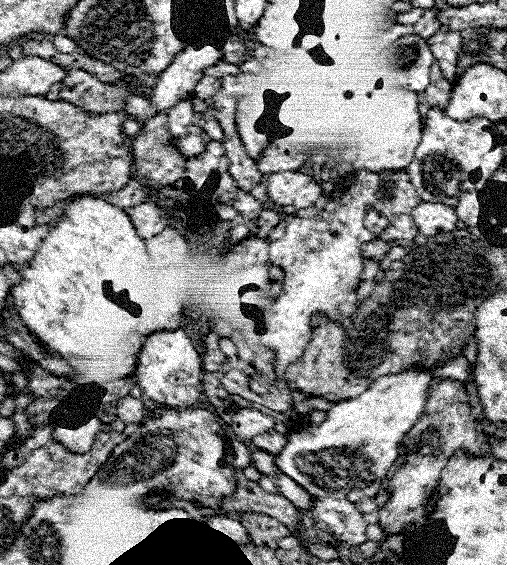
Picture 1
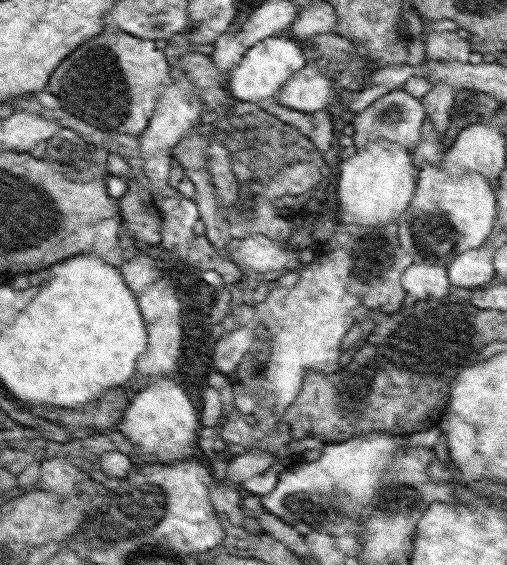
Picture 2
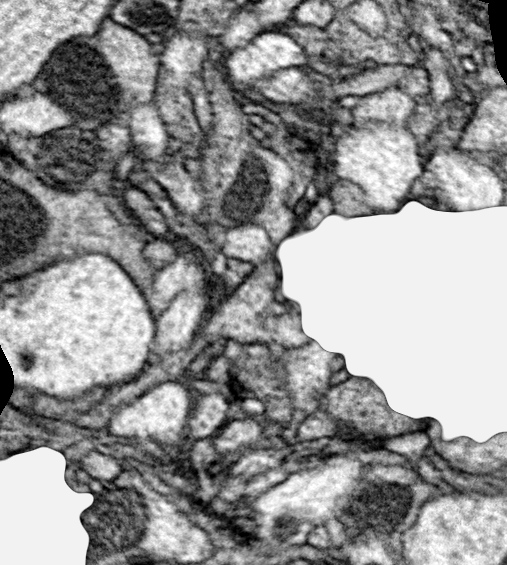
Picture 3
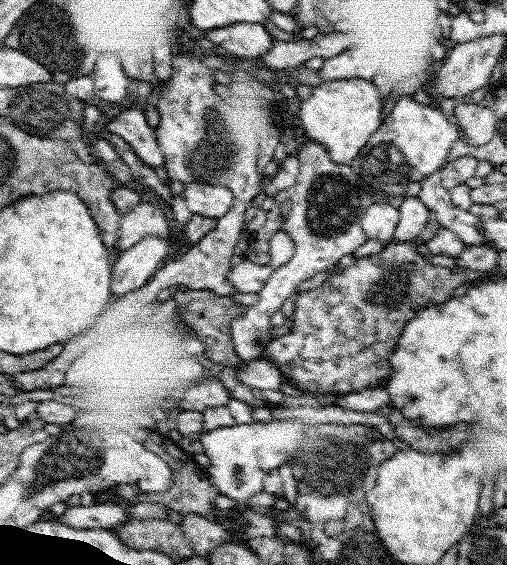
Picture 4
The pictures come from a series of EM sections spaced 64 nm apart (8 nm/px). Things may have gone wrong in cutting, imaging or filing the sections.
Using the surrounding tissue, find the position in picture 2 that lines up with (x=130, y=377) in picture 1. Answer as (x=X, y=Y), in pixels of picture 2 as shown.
(x=116, y=433)

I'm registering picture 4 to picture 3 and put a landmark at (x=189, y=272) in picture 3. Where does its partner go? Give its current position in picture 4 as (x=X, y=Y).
(x=151, y=224)

